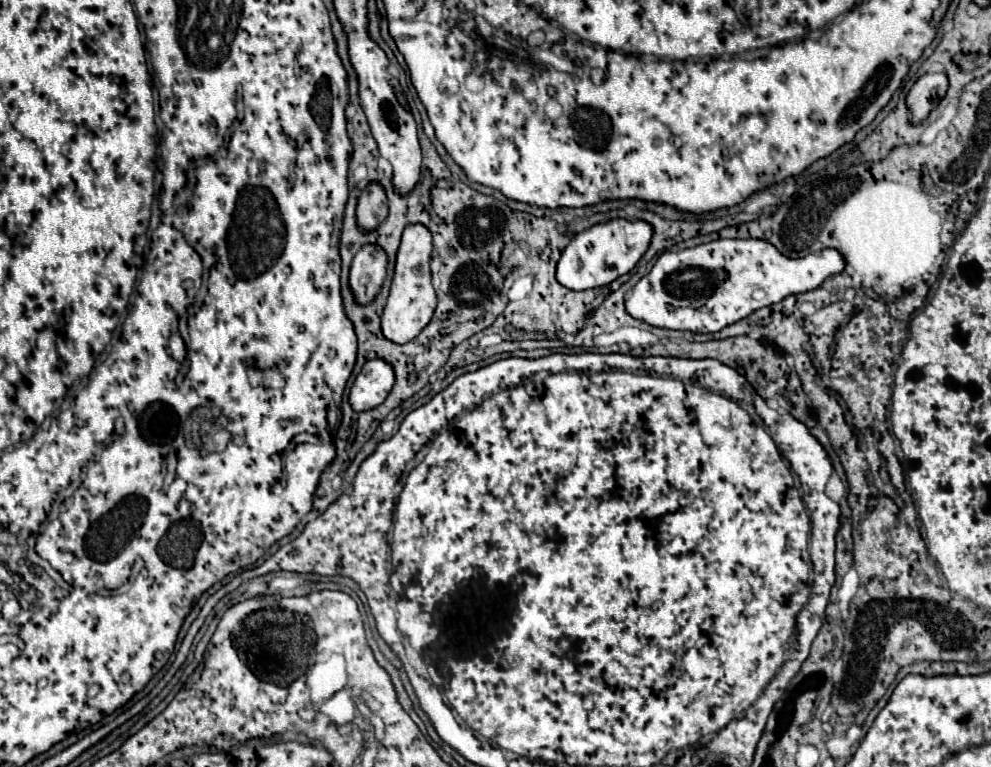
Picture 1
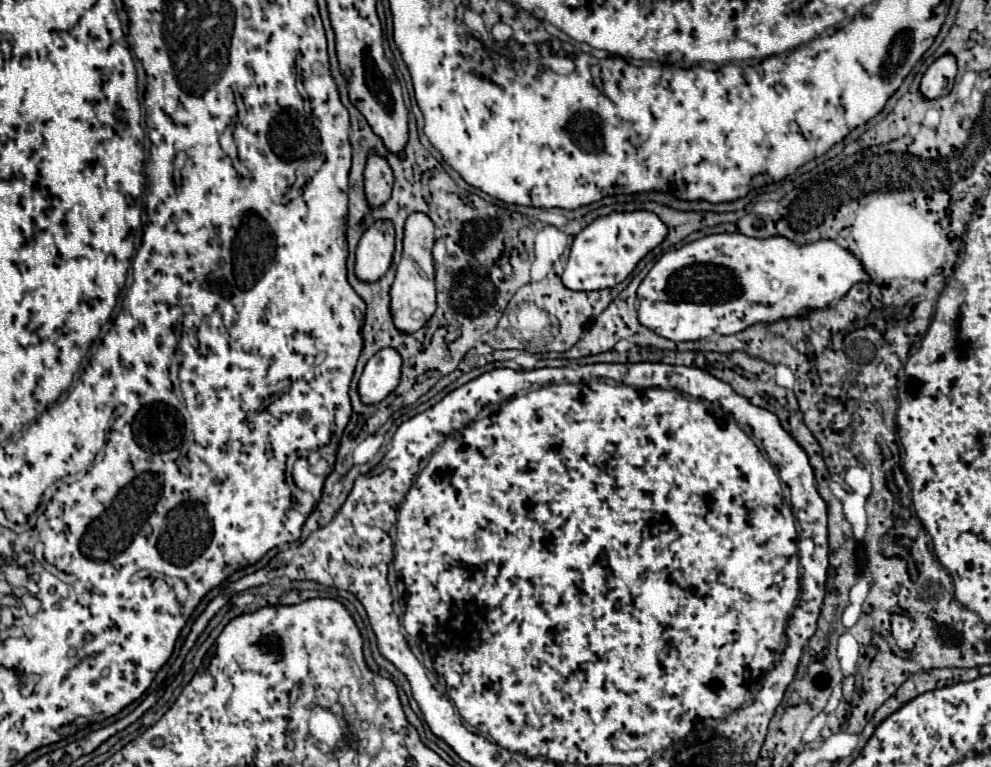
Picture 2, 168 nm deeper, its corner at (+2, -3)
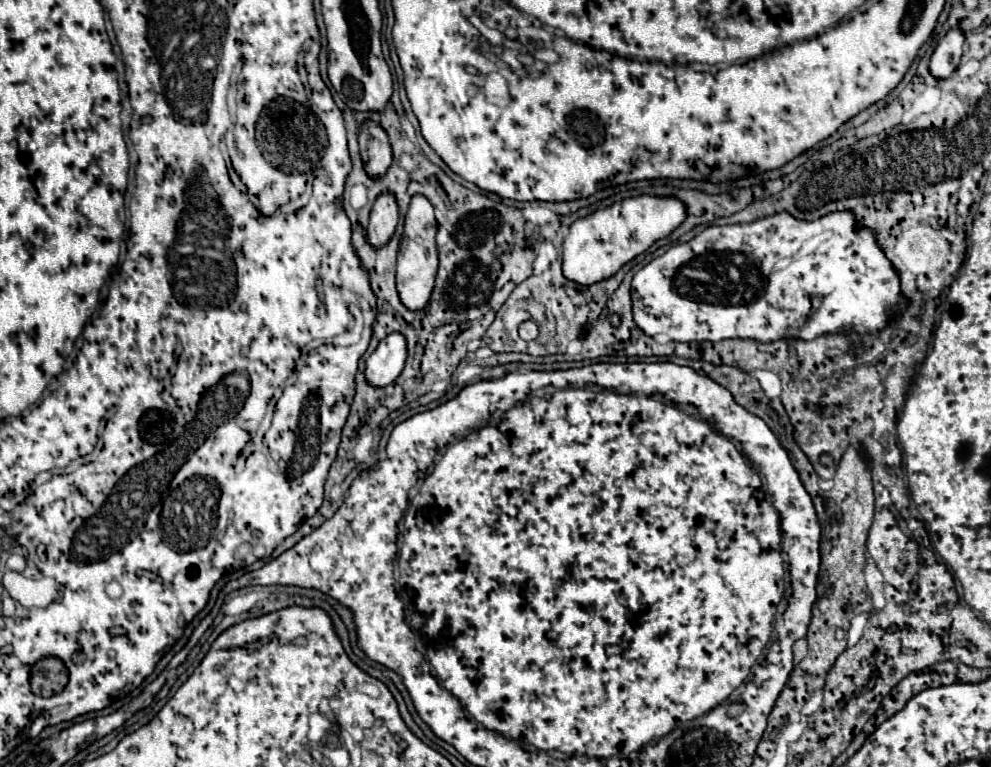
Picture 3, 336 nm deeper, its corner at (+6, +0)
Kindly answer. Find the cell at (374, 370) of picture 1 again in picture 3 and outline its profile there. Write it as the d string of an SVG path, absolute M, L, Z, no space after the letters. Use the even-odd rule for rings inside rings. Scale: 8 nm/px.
M393 332L379 342L377 350L369 356L367 368L365 368L365 378L371 386L387 386L391 384L403 370L407 358L407 342L403 334Z

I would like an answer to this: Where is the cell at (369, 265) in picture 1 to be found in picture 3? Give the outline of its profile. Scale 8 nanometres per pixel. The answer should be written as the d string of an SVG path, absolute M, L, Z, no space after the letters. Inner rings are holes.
M393 192L379 194L371 208L371 220L367 226L367 240L371 242L371 246L385 246L391 240L391 234L395 232L397 220L397 200Z

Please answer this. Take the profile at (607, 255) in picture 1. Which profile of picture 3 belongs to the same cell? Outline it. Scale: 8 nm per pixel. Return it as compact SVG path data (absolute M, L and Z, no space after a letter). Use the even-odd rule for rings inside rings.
M647 194L637 198L625 198L585 218L579 218L569 226L569 234L563 240L563 274L583 286L601 282L603 278L615 274L623 264L633 260L637 254L645 252L653 242L669 236L677 226L683 224L685 218L687 218L687 206L681 200L667 198L667 196L647 196Z

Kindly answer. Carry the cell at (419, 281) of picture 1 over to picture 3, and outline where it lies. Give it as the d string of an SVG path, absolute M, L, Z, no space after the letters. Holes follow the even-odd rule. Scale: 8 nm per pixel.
M421 194L413 196L407 218L405 218L405 232L397 252L397 290L399 290L401 302L409 310L423 310L429 302L429 296L435 284L437 264L439 264L435 234L437 234L437 220L433 214L433 204Z

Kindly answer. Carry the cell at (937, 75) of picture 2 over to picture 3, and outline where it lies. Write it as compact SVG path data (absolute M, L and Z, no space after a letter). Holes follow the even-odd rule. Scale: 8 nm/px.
M959 28L949 30L941 38L939 46L931 56L931 66L929 66L935 78L949 78L955 72L963 56L963 44L965 44L965 34Z

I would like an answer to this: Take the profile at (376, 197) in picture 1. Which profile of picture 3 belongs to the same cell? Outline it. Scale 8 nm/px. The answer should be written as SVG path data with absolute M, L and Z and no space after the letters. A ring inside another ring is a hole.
M365 120L359 126L359 150L365 164L365 170L379 178L387 166L391 166L391 144L387 132L373 120Z

